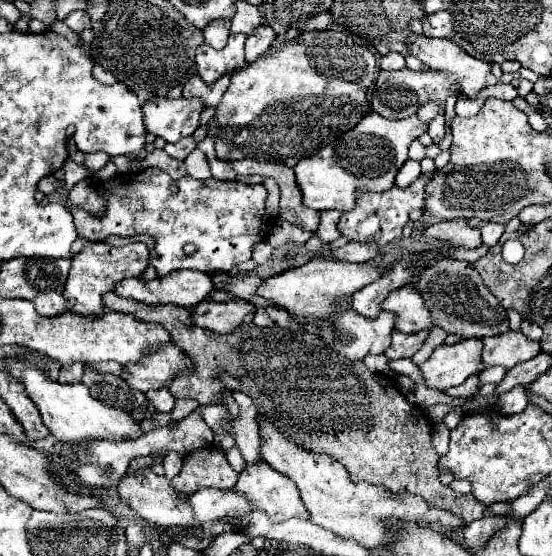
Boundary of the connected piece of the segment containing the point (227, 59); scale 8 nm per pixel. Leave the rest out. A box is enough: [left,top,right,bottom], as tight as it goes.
[195,35,247,83]

